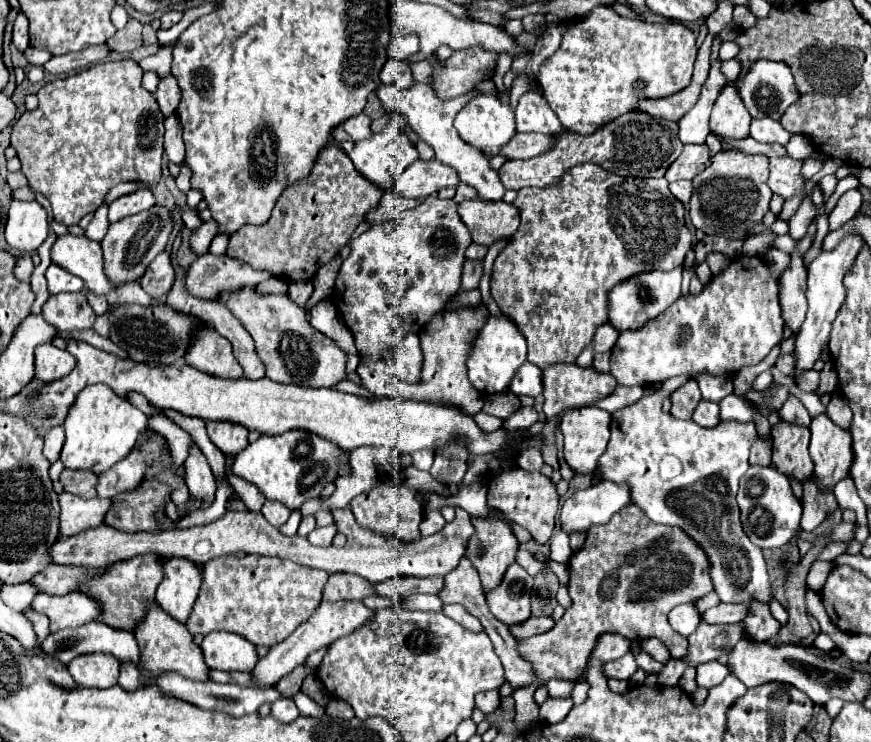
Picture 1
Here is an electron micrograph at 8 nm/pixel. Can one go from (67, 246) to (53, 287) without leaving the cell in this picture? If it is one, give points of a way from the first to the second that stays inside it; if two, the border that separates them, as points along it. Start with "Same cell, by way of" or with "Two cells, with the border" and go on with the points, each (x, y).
Two cells, with the border (52, 263), (84, 280), (85, 290)

